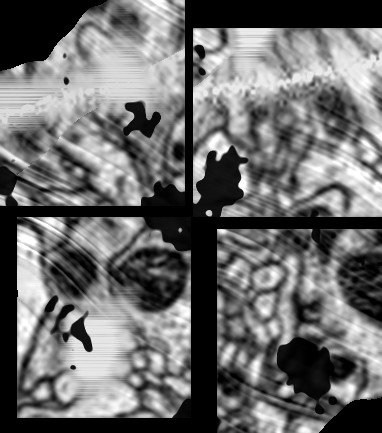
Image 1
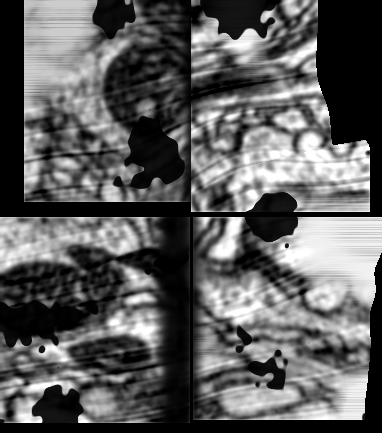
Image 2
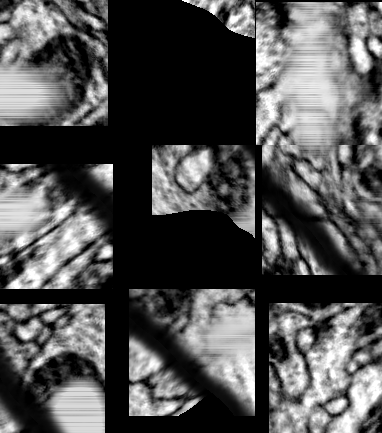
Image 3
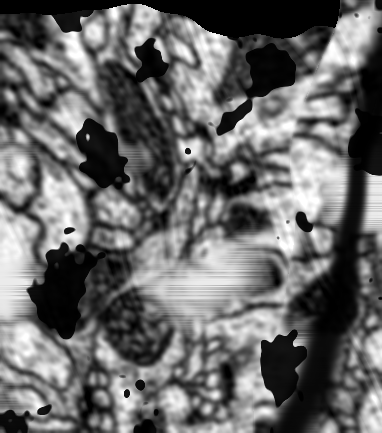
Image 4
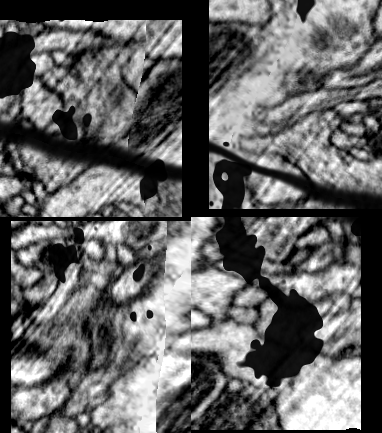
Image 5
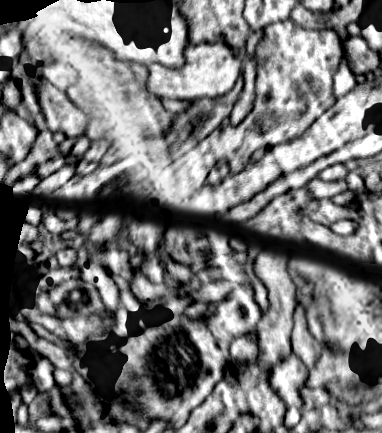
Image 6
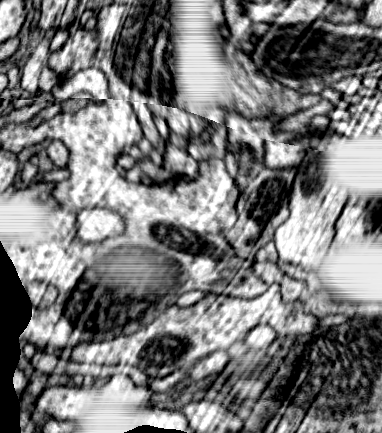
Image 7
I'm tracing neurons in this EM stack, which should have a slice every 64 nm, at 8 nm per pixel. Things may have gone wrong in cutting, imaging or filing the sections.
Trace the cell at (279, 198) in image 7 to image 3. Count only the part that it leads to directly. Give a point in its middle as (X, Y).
(310, 176)

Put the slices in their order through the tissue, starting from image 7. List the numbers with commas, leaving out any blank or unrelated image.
7, 4, 2, 1, 3, 6, 5

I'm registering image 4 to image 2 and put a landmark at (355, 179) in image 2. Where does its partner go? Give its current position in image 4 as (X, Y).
(221, 53)

